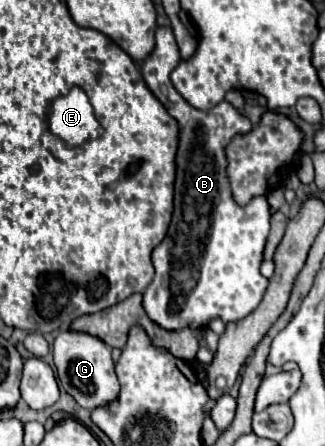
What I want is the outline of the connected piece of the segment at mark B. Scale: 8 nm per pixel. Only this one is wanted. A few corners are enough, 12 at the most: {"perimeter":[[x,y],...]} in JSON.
{"perimeter":[[171,27],[141,61],[179,123],[175,211],[147,315],[167,331],[247,317],[269,279],[267,197],[233,199],[229,101],[185,103]]}

